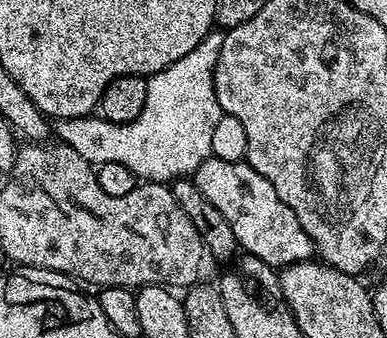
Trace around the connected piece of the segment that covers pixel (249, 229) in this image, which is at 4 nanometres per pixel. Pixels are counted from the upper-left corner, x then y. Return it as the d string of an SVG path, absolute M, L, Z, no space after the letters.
M207 159L198 165L194 181L202 197L206 197L206 201L216 206L218 213L230 221L236 246L243 254L258 257L258 261L266 261L266 265L274 269L283 269L292 263L307 263L313 258L312 239L306 229L302 229L294 209L278 197L274 185L270 185L270 181L266 181L266 177L262 177L262 173L258 173L258 169L251 167L247 161L235 163Z

